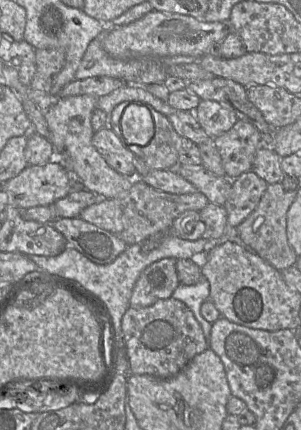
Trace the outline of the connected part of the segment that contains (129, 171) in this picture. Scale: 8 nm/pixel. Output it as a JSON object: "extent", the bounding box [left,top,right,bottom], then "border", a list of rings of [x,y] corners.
{"extent":[92,125,138,178],"border":[[[109,125],[94,132],[92,143],[115,171],[130,178],[138,178],[134,154],[122,143]]]}

